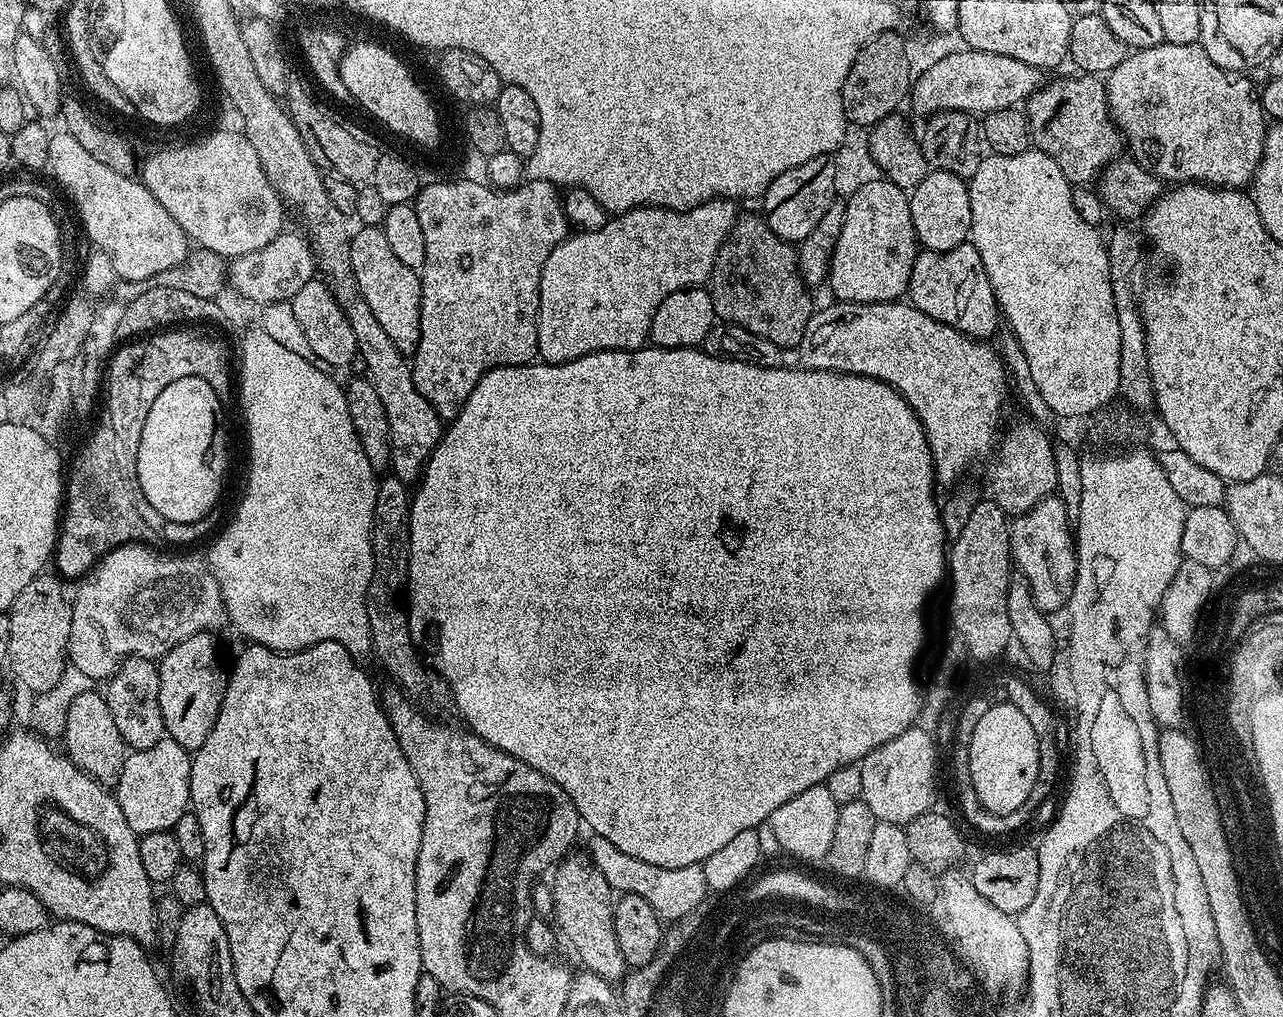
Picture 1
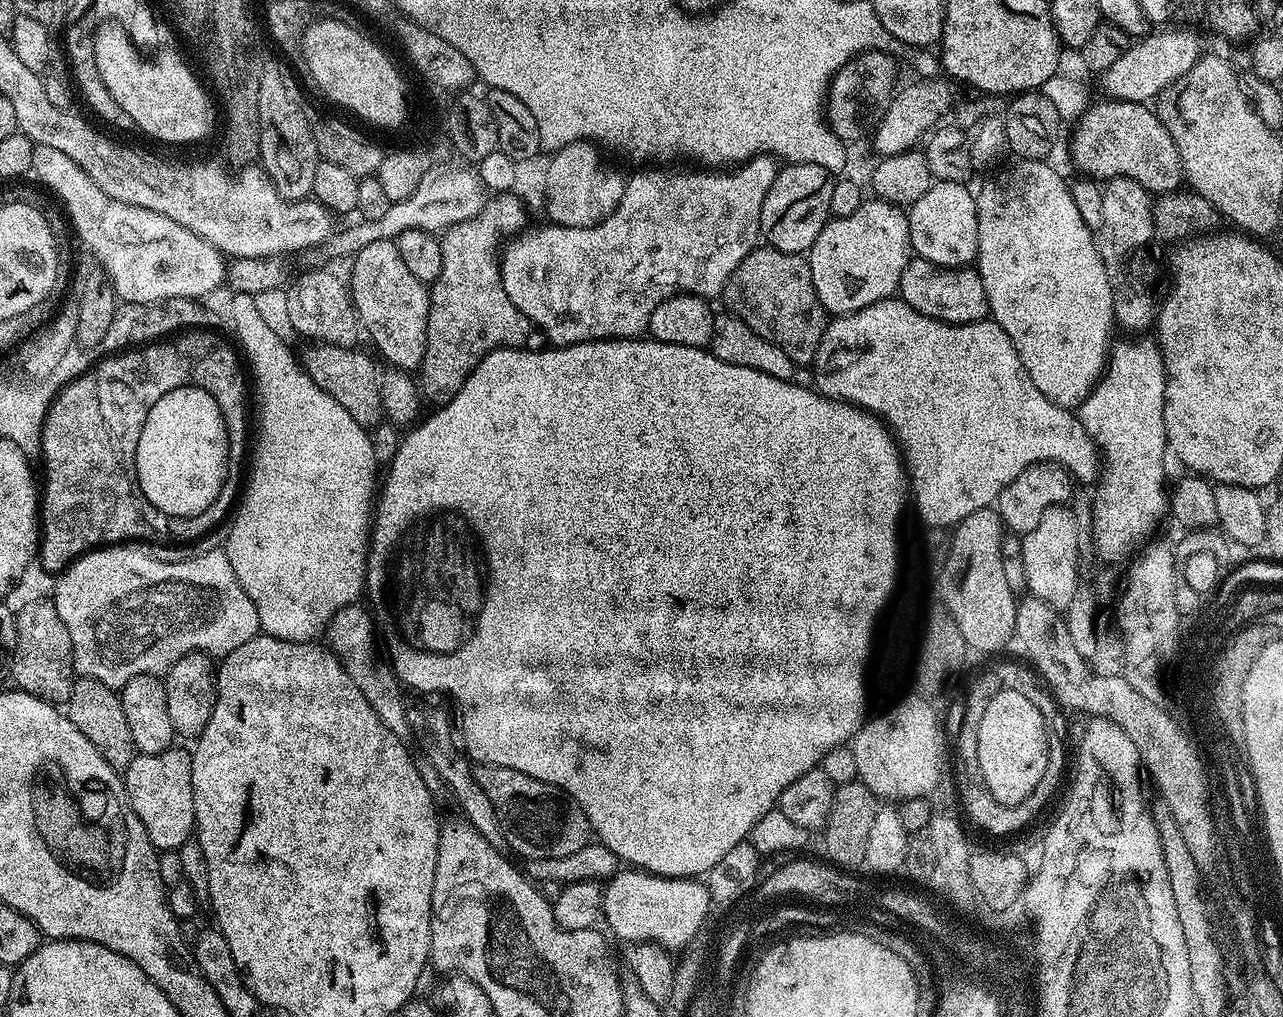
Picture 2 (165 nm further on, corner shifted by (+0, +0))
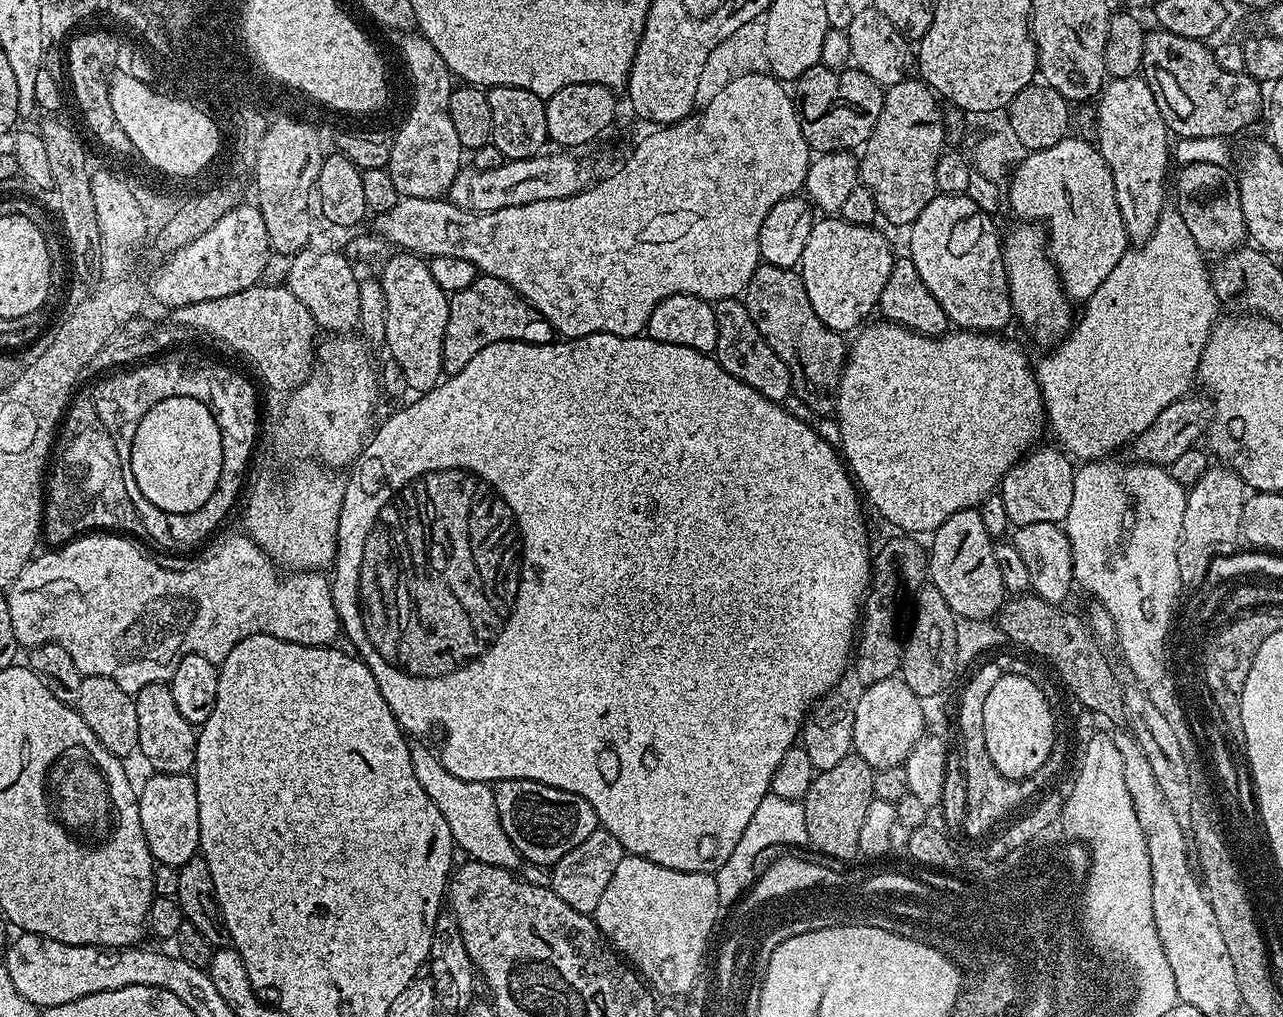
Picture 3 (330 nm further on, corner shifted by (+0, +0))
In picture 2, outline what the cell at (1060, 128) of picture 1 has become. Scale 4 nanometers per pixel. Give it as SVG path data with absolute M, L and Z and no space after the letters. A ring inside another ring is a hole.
M1115 98L1105 99L1105 104L1096 104L1085 111L1076 132L1076 141L1072 144L1072 152L1076 155L1076 164L1083 175L1107 182L1114 176L1129 176L1136 180L1150 194L1165 194L1177 191L1185 183L1184 164L1180 161L1178 146L1174 146L1174 138L1166 130L1159 115L1152 112L1147 103L1135 104L1129 100Z

